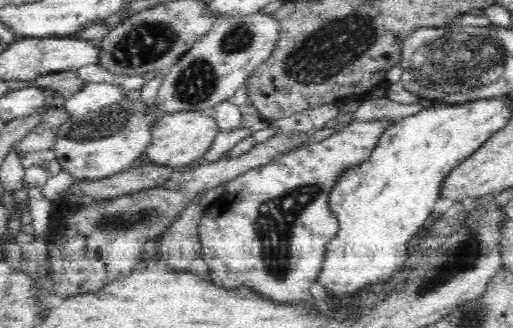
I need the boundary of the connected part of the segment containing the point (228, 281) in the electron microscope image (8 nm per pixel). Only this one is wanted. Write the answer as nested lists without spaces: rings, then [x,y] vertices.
[[[359,119],[332,134],[328,138],[299,147],[295,151],[274,159],[271,163],[239,174],[229,181],[225,196],[217,199],[215,212],[208,207],[200,218],[198,233],[202,245],[202,257],[208,264],[212,282],[221,289],[251,288],[259,292],[267,301],[279,305],[309,304],[314,306],[315,298],[309,288],[318,280],[327,244],[338,234],[339,221],[329,211],[329,194],[335,182],[353,166],[369,160],[371,152],[379,144],[383,130],[387,130],[393,120],[366,121]]]

